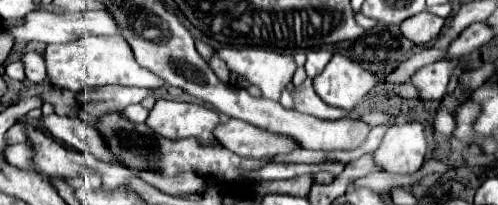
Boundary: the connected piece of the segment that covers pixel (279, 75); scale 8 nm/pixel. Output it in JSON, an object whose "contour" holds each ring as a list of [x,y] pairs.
{"contour":[[[225,46],[218,50],[218,55],[226,61],[230,71],[258,85],[268,99],[278,99],[296,71],[292,53],[277,49]]]}

